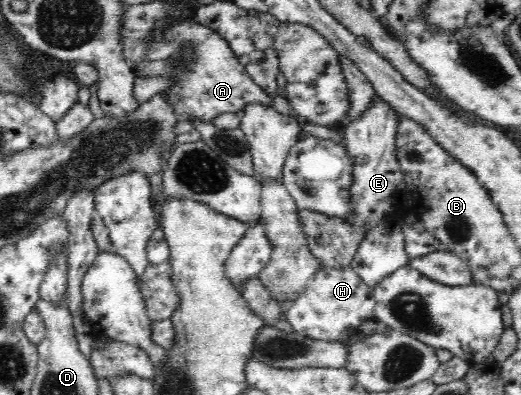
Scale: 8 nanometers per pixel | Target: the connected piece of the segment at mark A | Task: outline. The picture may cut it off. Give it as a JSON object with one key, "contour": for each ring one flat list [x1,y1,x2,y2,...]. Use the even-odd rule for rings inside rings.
{"contour":[[191,16,180,19,178,22,175,21,167,29,163,29,163,37,149,43,145,59,134,71,136,75,143,77,167,75,167,78,175,80,175,83,170,85,164,94,179,120,187,119,192,123,195,119,199,119,213,123,217,116,224,113,241,113,251,103,259,102,261,105,273,107,273,97,267,95,253,81,245,66,238,60,238,57,235,57,227,40,214,29,195,22]]}

